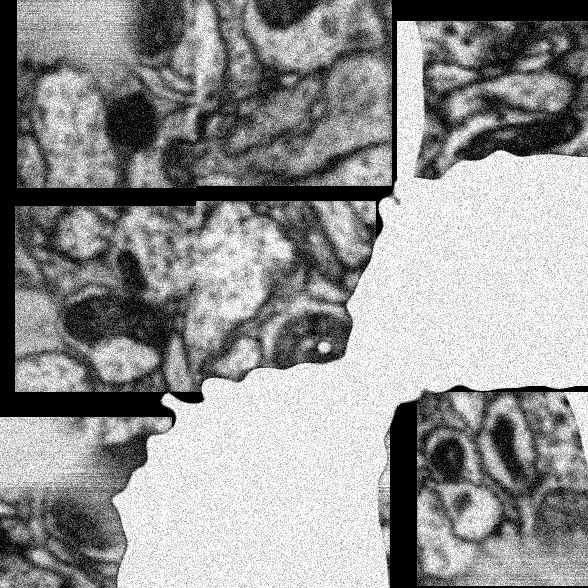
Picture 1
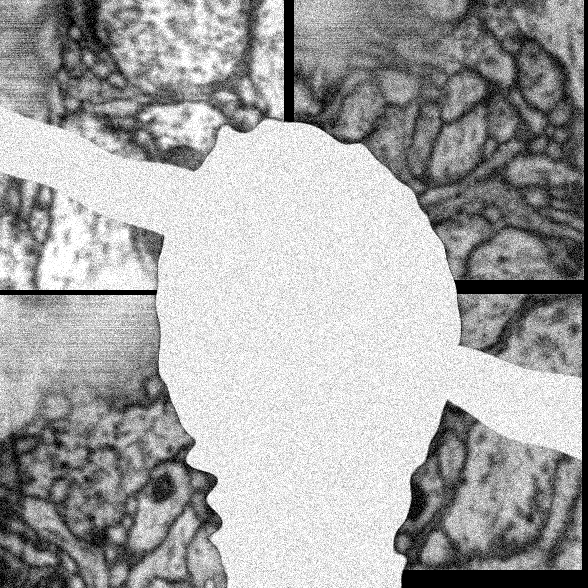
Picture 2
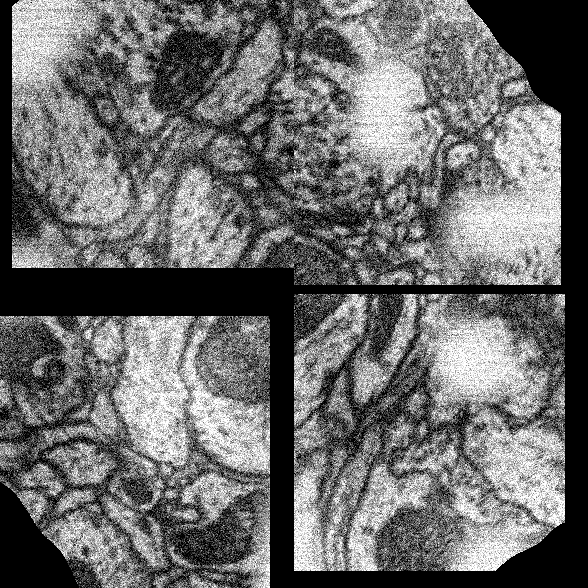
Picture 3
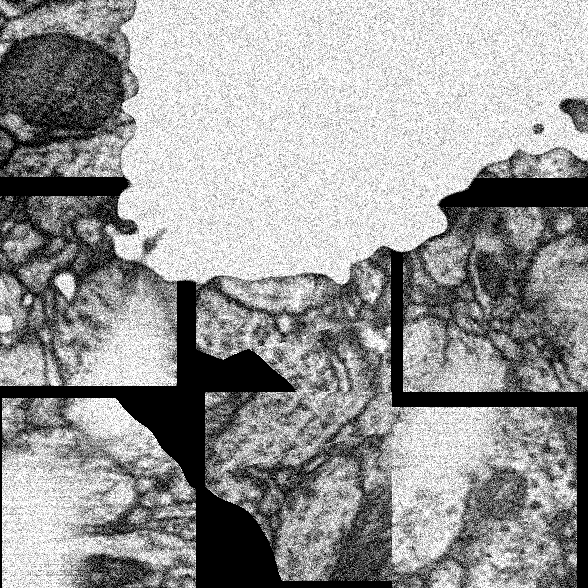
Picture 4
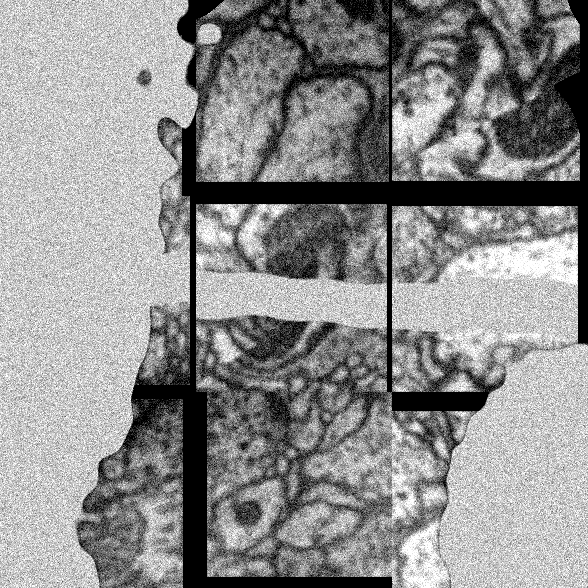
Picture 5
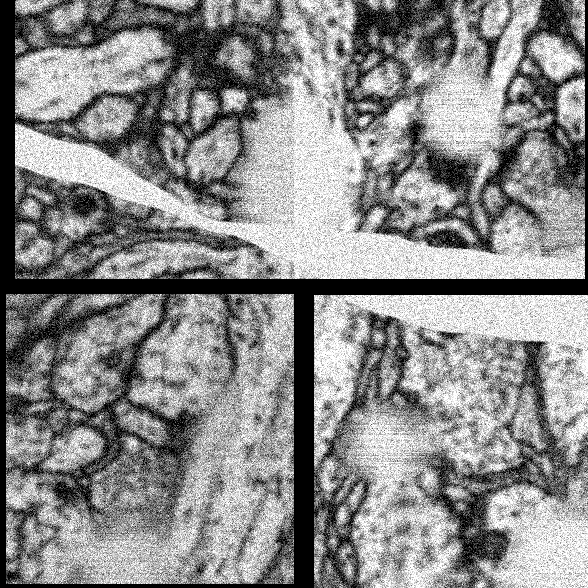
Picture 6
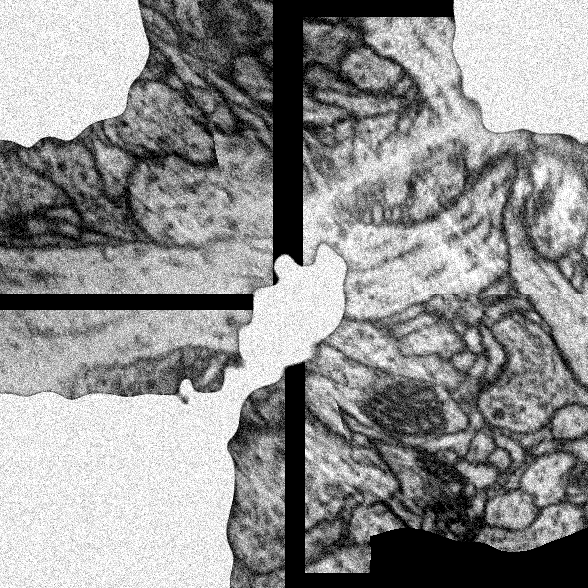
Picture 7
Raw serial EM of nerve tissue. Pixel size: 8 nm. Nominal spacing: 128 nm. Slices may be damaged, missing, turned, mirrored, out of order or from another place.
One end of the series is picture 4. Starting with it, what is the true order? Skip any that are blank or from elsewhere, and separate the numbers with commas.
4, 3, 1, 5, 2, 6, 7

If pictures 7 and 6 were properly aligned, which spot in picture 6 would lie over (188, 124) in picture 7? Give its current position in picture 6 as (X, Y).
(106, 312)

